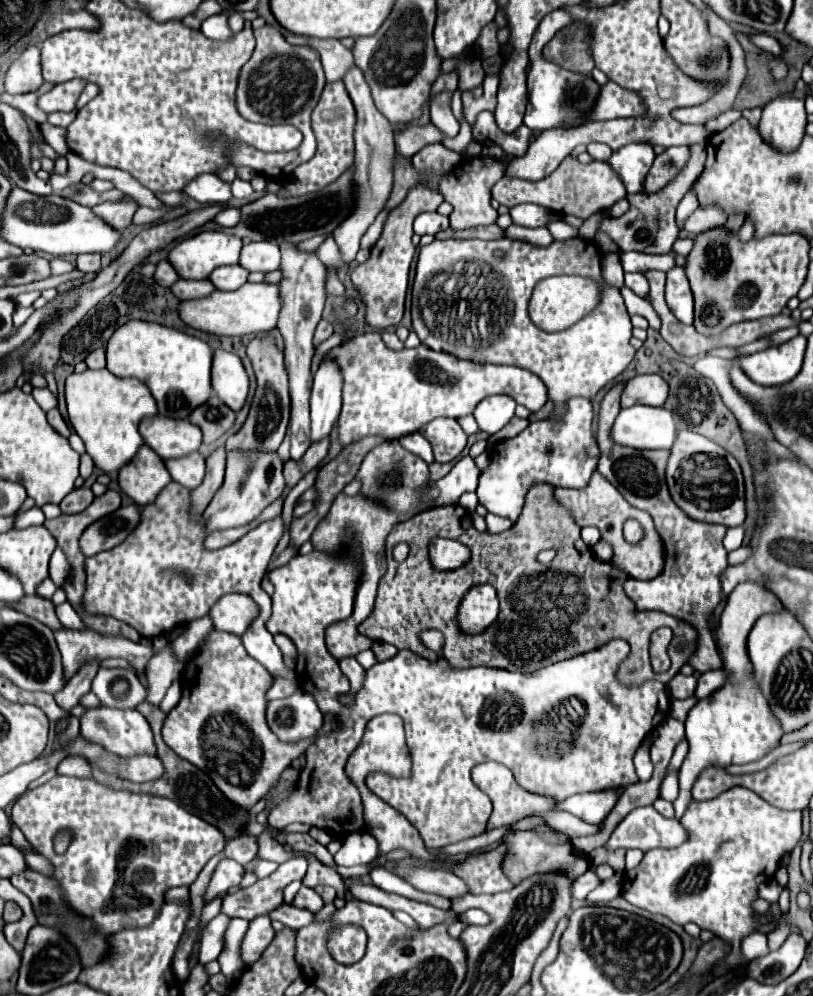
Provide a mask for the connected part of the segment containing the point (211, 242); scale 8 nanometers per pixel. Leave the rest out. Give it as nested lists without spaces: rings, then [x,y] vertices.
[[[200,232],[188,240],[178,242],[168,260],[180,278],[204,280],[218,266],[238,264],[242,240],[224,232]]]

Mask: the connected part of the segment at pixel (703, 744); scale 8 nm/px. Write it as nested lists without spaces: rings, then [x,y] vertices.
[[[738,584],[738,588],[734,588],[734,592],[730,592],[726,600],[716,628],[716,640],[722,654],[722,670],[730,672],[730,676],[726,678],[726,684],[718,688],[718,692],[712,692],[708,698],[698,700],[696,706],[688,712],[686,740],[690,744],[690,750],[678,772],[680,796],[674,802],[676,818],[684,814],[688,802],[692,800],[690,788],[706,766],[730,766],[760,760],[778,744],[784,734],[782,724],[778,724],[778,718],[770,712],[770,704],[766,704],[762,690],[758,688],[758,684],[754,684],[754,670],[750,668],[750,658],[746,654],[746,636],[750,634],[754,622],[762,614],[776,612],[780,606],[782,602],[774,596],[774,592],[766,592],[762,584]]]

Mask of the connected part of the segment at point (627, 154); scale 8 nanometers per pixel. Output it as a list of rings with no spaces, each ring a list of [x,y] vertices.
[[[628,144],[616,150],[608,164],[618,172],[622,178],[628,194],[642,192],[642,180],[646,180],[646,172],[654,162],[654,150],[648,144]]]

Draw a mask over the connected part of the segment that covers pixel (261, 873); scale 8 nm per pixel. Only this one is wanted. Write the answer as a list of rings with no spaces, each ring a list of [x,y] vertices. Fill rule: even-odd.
[[[252,860],[252,862],[246,866],[246,870],[254,870],[258,878],[268,876],[268,874],[274,872],[276,868],[278,868],[278,864],[276,864],[276,862],[268,862],[268,860],[260,860],[260,862],[254,862],[254,860]]]

